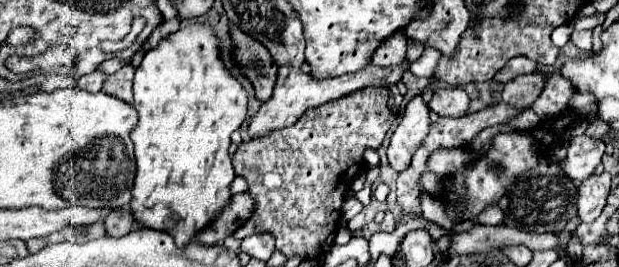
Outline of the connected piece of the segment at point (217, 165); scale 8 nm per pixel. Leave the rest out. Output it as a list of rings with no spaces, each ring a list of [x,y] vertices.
[[[191,23],[167,35],[155,49],[145,53],[143,63],[135,69],[133,93],[139,123],[131,131],[137,159],[131,211],[143,227],[169,231],[175,237],[175,243],[183,247],[193,241],[195,233],[207,227],[231,199],[229,185],[235,179],[235,173],[227,149],[231,133],[239,129],[247,117],[247,91],[225,67],[221,59],[221,41],[213,27],[209,23]]]

